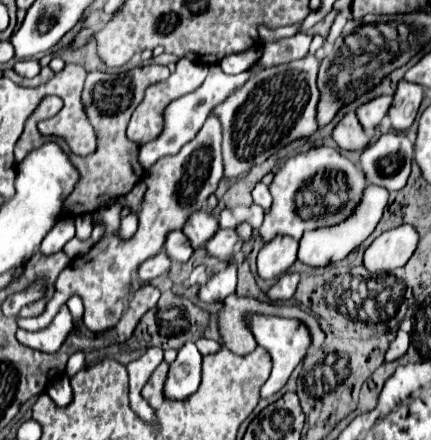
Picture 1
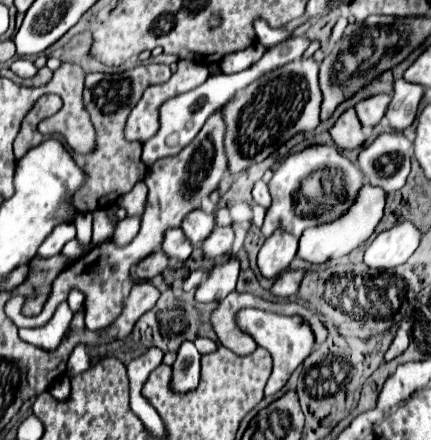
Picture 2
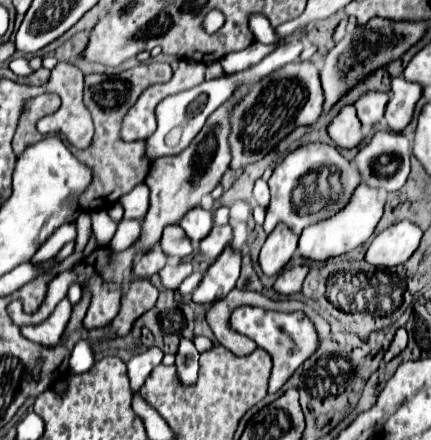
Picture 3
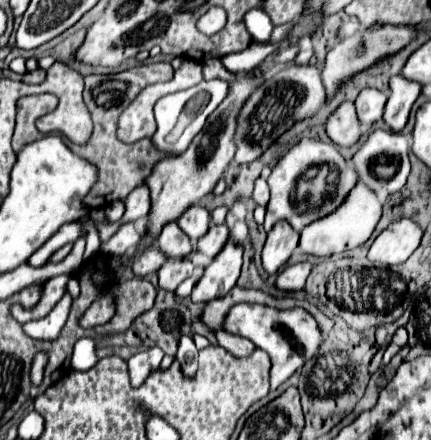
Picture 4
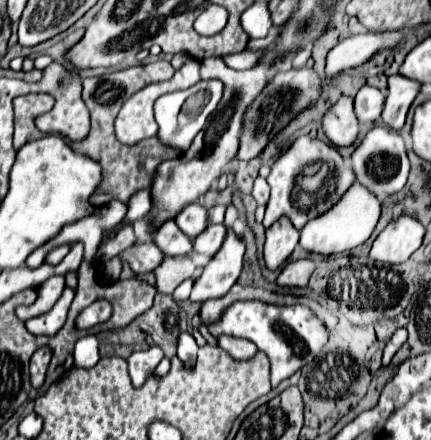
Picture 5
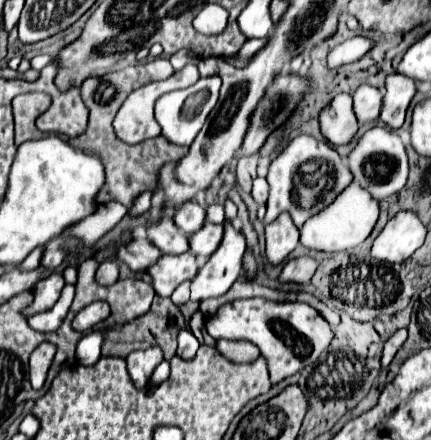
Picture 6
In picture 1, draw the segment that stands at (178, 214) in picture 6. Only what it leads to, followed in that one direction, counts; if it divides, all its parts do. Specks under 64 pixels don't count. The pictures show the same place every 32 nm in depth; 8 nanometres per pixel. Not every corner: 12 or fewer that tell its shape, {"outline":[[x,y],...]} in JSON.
{"outline":[[204,210],[184,224],[184,234],[194,248],[204,246],[218,220]]}

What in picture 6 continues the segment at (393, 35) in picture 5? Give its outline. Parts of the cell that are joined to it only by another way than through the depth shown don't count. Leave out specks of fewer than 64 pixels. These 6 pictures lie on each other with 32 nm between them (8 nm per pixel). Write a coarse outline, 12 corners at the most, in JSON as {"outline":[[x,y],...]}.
{"outline":[[350,38],[330,52],[328,66],[360,60],[372,40]]}

